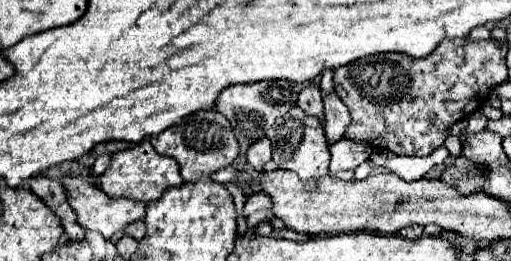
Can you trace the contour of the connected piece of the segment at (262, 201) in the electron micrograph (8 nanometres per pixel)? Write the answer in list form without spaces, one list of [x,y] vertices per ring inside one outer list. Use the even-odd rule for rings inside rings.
[[[253,193],[247,203],[245,203],[245,209],[243,209],[242,216],[247,218],[253,211],[269,211],[269,197],[265,193]]]

